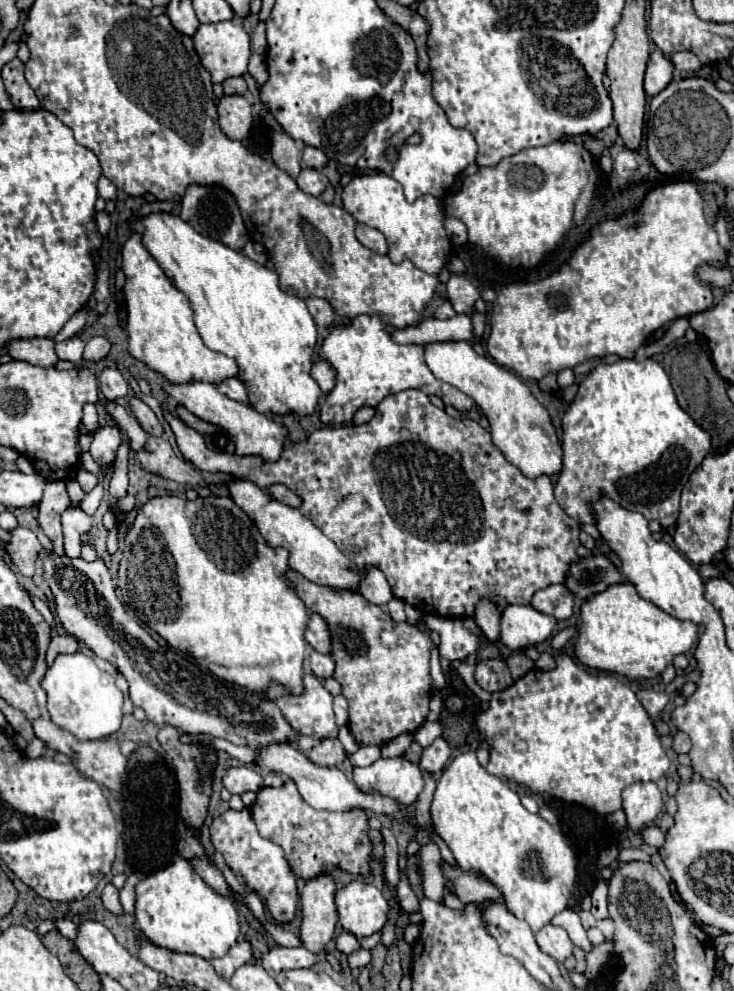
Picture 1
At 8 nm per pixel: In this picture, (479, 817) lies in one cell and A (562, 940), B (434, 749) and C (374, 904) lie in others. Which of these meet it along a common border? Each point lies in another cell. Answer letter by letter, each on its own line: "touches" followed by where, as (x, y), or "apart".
A: touches (541, 926)
B: touches (445, 766)
C: apart

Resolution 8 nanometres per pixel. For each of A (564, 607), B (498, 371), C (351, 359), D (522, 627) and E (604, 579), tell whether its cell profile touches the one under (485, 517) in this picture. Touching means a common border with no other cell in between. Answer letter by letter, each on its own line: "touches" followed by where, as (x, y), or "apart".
A: touches (543, 588)
B: touches (513, 463)
C: touches (402, 391)
D: touches (515, 604)
E: touches (568, 569)

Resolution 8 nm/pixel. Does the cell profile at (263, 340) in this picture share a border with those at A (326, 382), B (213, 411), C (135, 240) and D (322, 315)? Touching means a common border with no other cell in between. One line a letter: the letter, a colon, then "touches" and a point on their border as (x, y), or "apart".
A: touches (315, 380)
B: touches (260, 411)
C: touches (189, 303)
D: touches (310, 314)

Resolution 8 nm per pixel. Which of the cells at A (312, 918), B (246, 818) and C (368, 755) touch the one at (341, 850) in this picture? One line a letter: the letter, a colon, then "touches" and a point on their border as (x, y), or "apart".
A: touches (316, 875)
B: touches (274, 842)
C: apart

